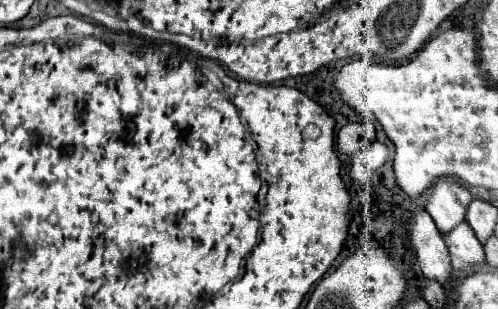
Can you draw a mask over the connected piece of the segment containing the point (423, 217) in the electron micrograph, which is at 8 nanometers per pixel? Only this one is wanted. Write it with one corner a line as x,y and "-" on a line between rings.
423,209
411,221
411,241
417,253
419,267
427,279
445,283
451,275
449,251
431,215

